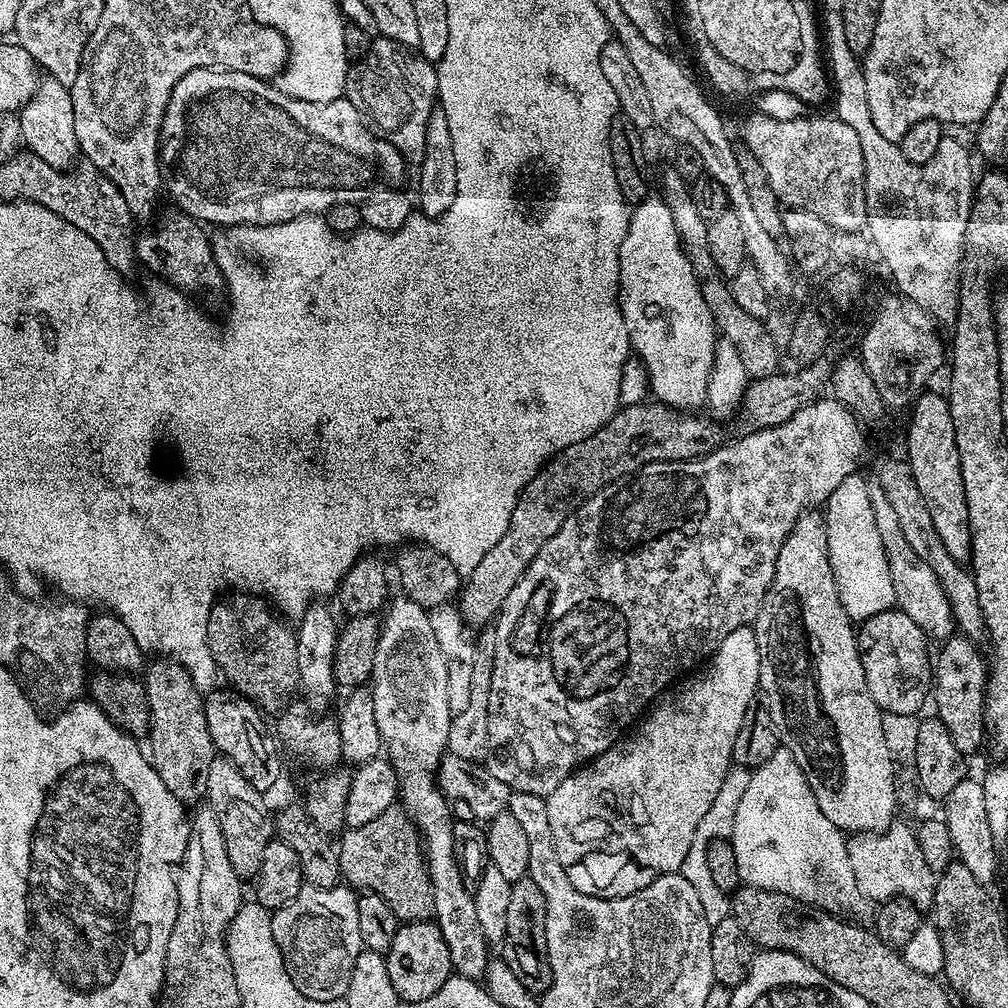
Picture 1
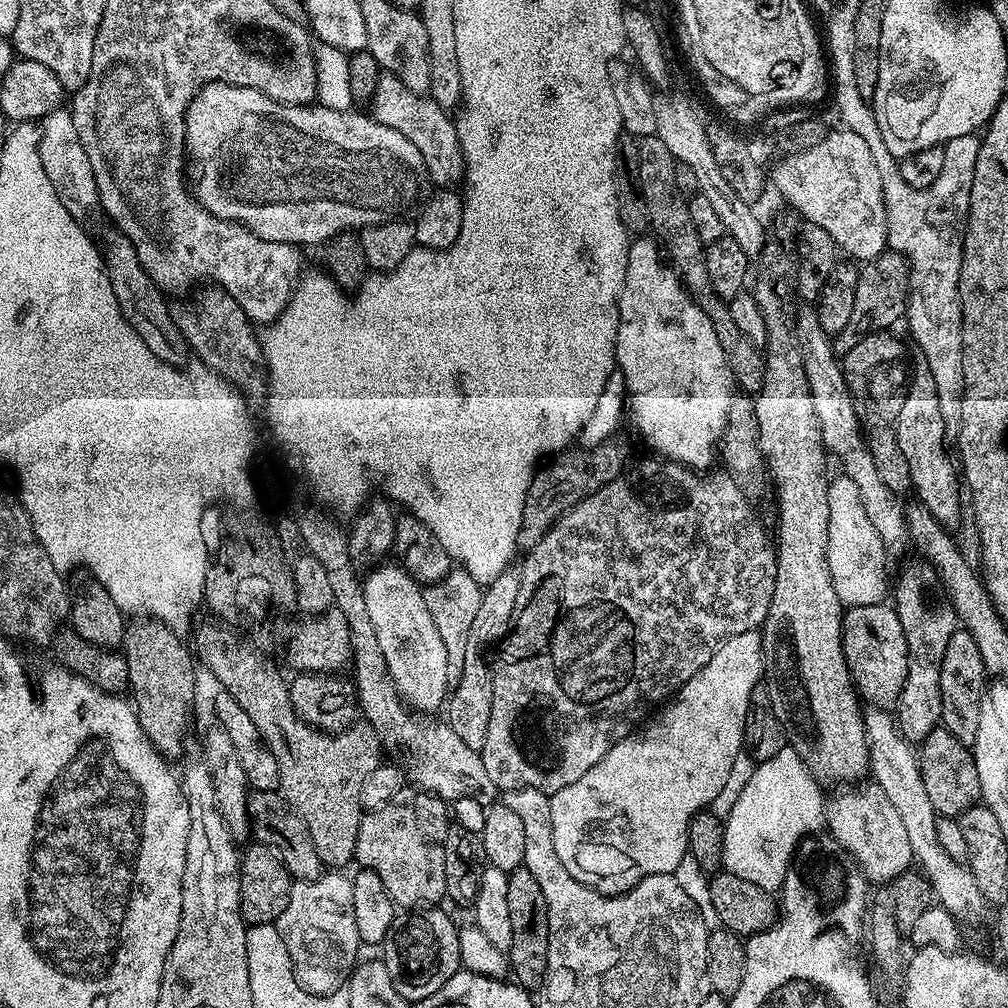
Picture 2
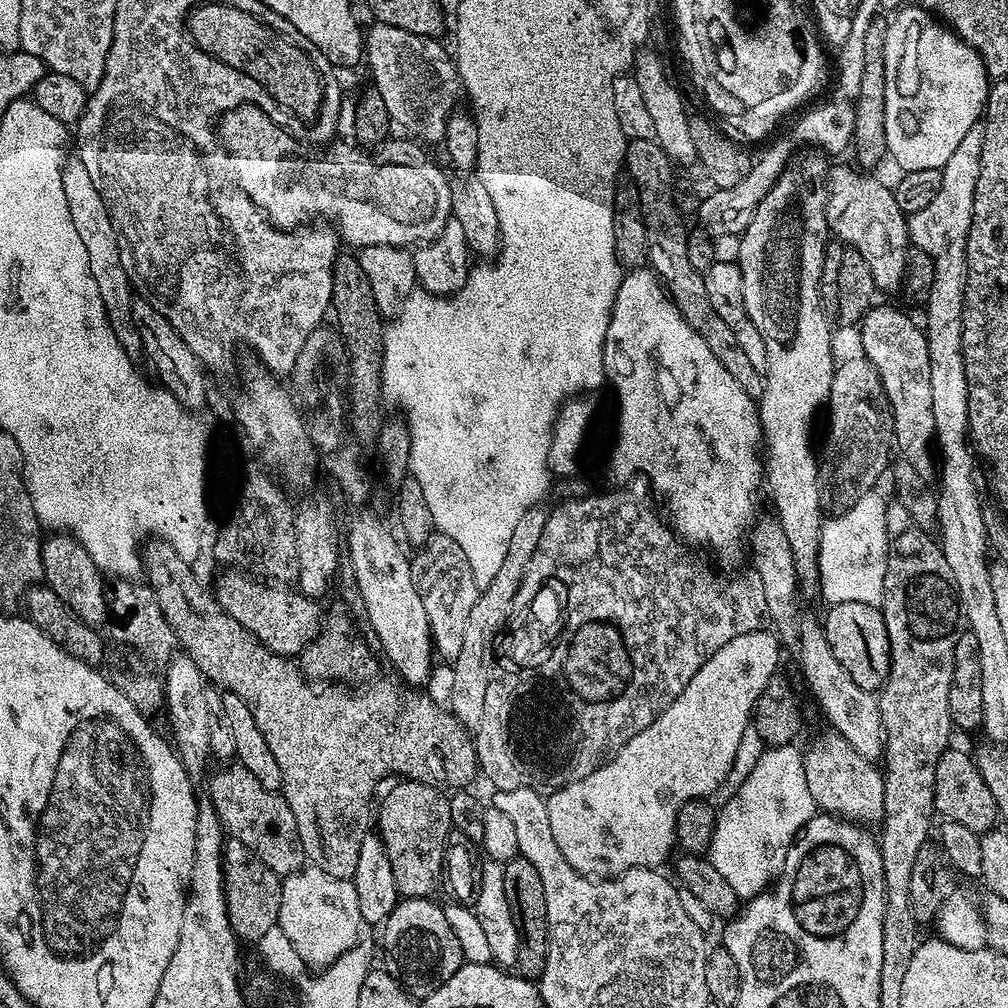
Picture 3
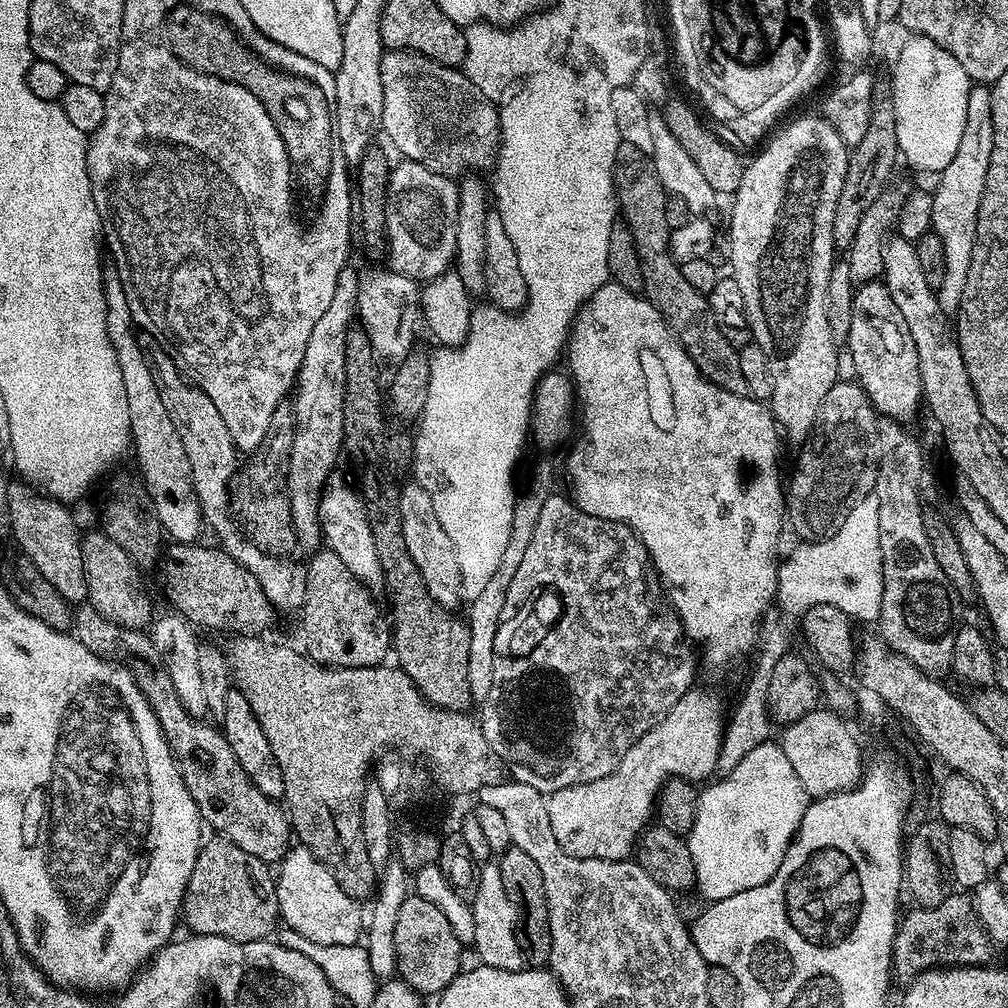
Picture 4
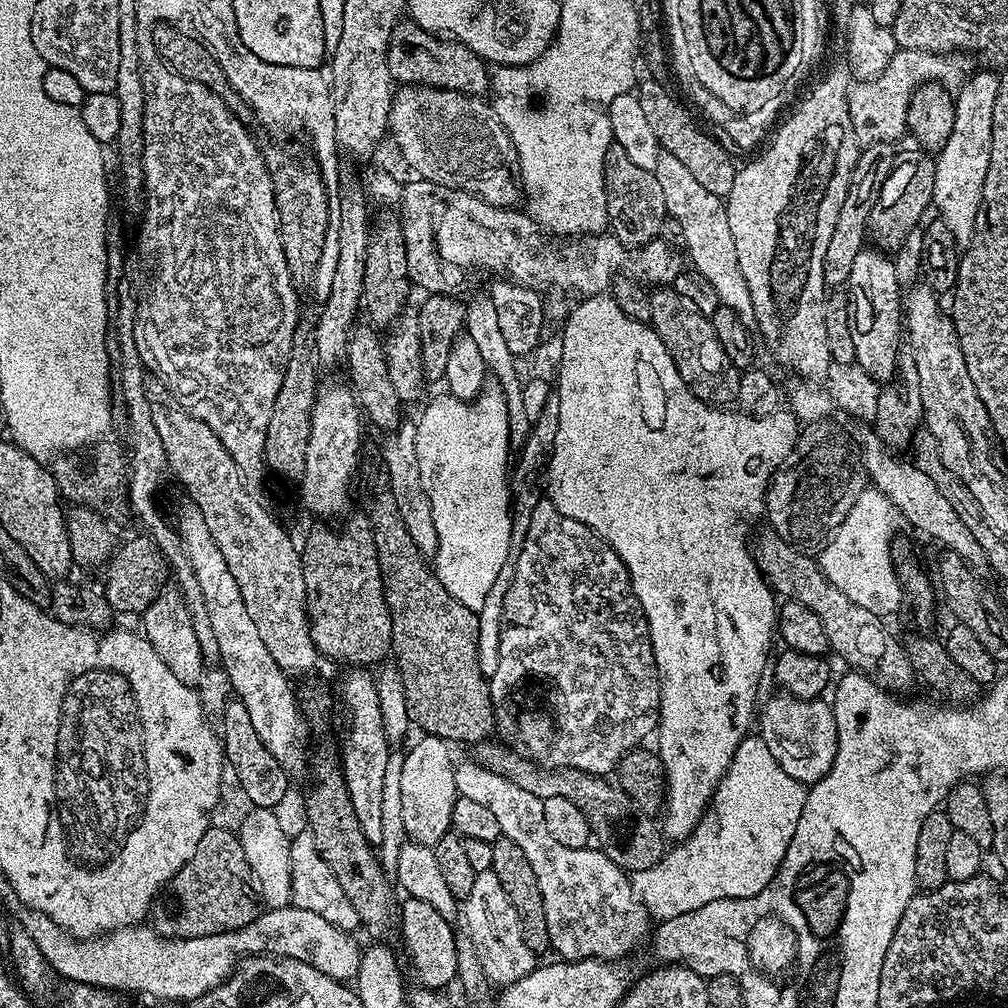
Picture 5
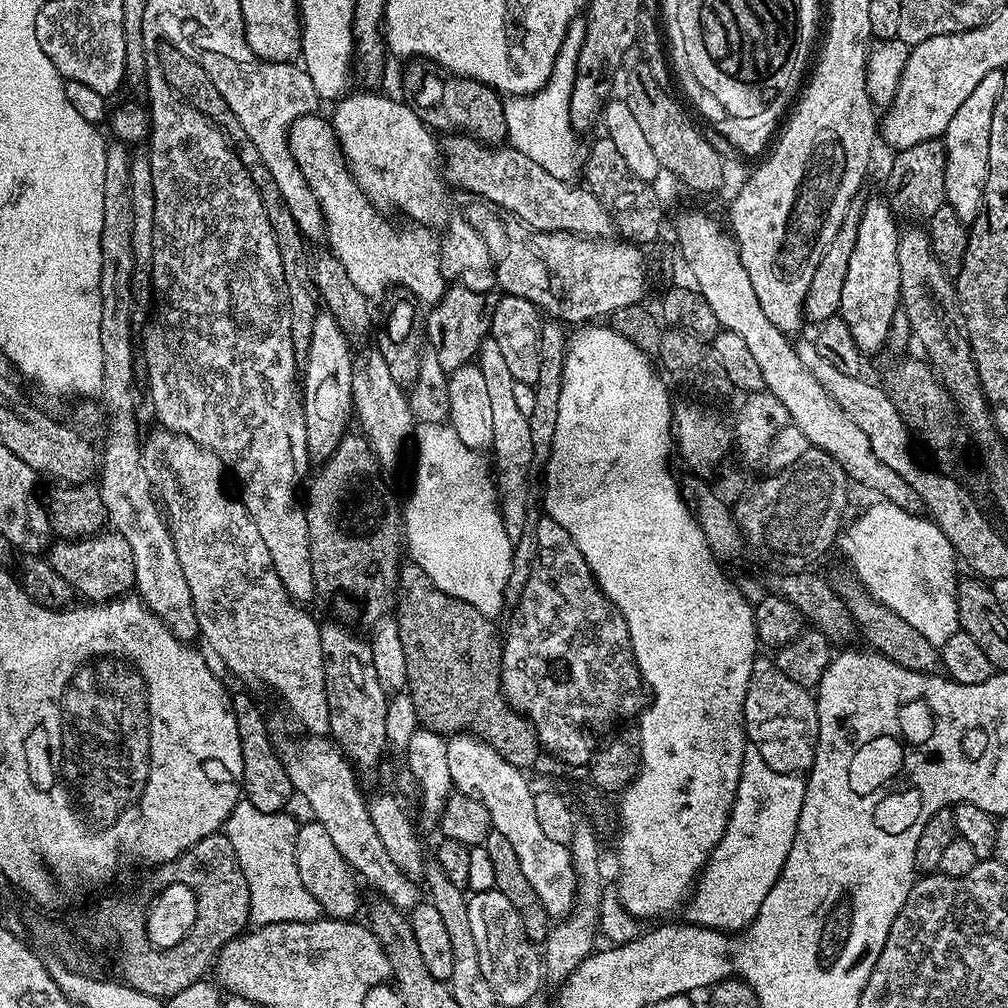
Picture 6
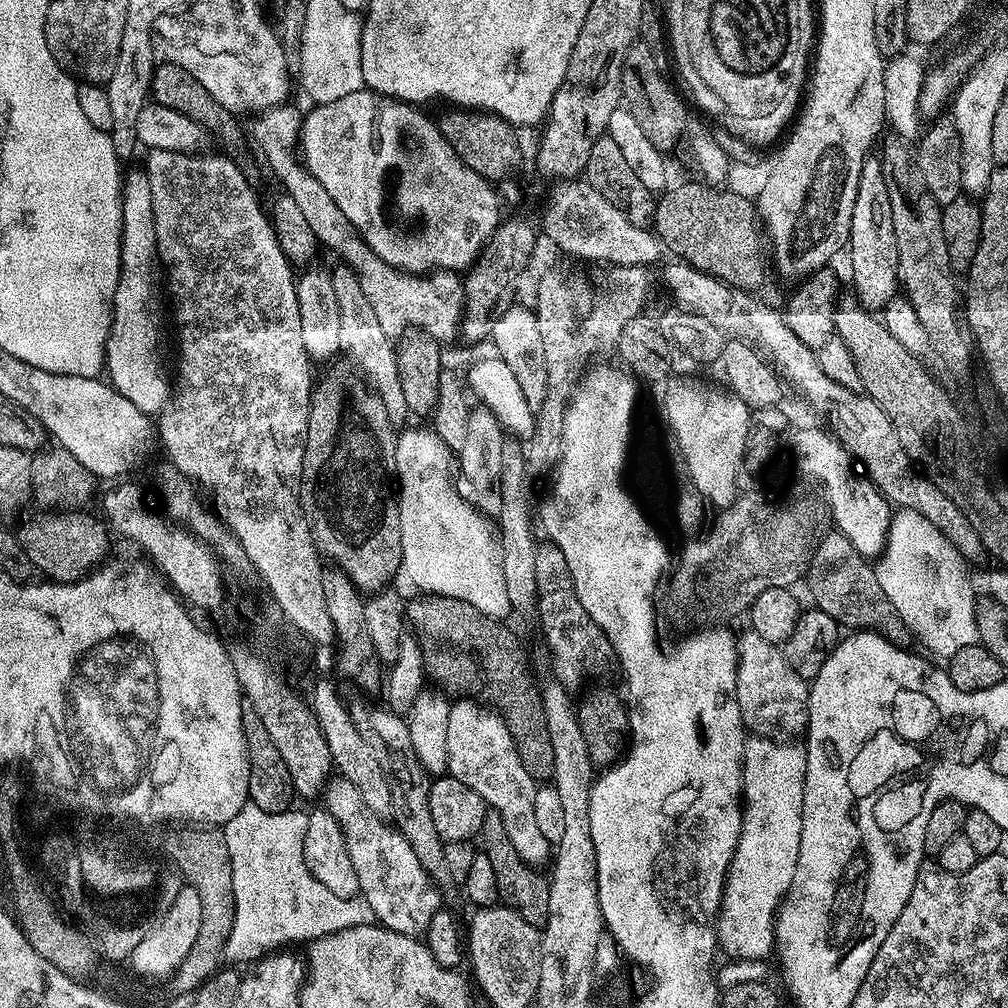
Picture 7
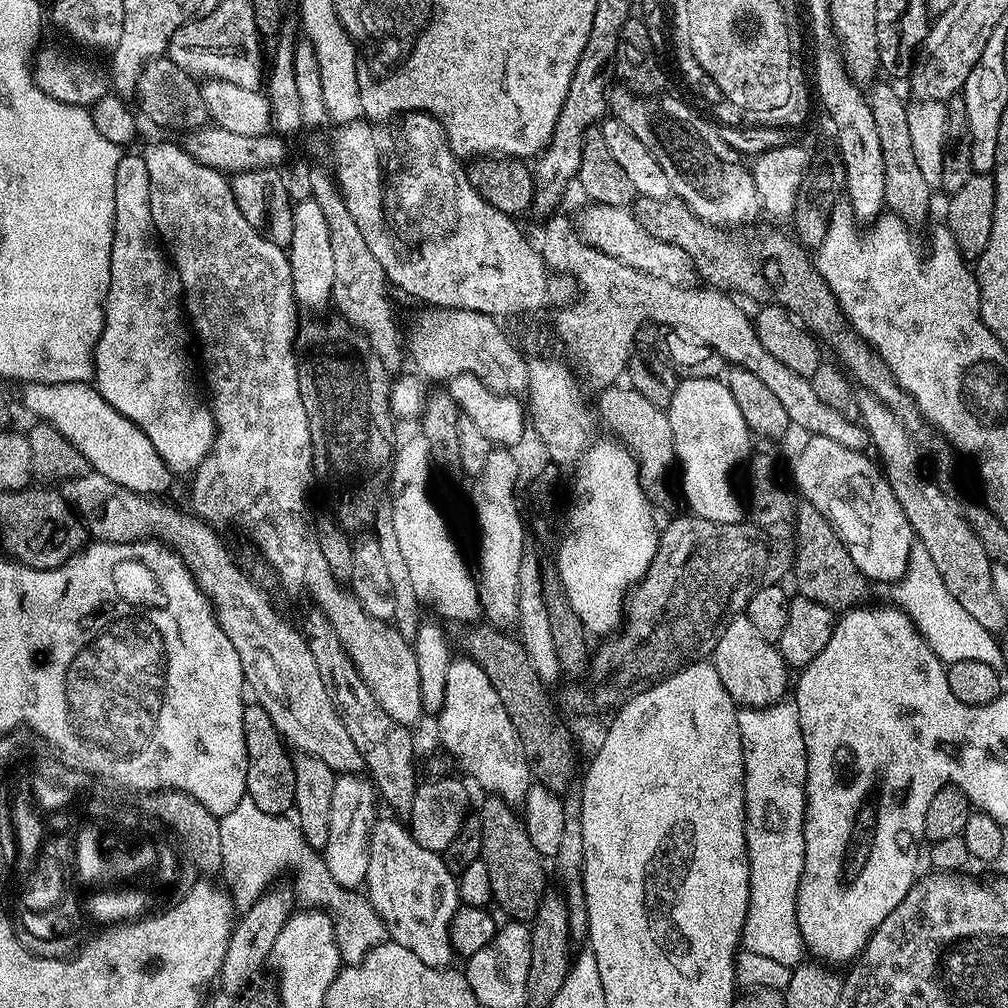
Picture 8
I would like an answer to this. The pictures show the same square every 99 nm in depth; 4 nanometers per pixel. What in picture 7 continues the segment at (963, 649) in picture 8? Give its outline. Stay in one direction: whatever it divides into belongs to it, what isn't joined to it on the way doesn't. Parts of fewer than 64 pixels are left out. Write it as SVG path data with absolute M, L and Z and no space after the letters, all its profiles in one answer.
M901 508L891 517L888 540L885 542L884 551L874 564L878 586L882 586L886 598L890 598L894 610L898 610L902 622L908 627L908 631L912 633L918 644L920 640L921 646L925 648L923 651L933 652L933 654L928 653L933 657L953 656L958 654L958 650L963 650L978 641L978 628L974 622L978 592L972 589L963 566L965 567L961 557L954 554L952 541L929 520L922 518L922 514L909 508Z

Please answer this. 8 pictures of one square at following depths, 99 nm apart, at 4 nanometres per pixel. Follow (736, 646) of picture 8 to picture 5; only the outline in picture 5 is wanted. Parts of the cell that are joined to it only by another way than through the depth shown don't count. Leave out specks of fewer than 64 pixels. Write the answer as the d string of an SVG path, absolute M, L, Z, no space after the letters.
M772 694L763 701L762 711L758 716L758 734L770 746L770 752L782 770L790 774L800 784L811 786L834 766L838 750L838 730L834 722L831 703L827 699L803 700L787 694Z

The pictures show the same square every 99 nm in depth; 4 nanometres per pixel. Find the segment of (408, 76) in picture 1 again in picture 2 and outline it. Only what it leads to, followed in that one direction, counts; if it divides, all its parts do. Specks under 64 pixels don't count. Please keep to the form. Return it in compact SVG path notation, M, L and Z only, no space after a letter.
M391 74L381 75L372 99L370 115L382 126L390 126L390 130L398 130L402 138L410 138L414 146L418 146L418 154L422 154L426 176L429 181L440 184L436 186L456 186L464 179L464 155L456 134L453 117L445 109L438 106L431 95L410 90L398 77Z

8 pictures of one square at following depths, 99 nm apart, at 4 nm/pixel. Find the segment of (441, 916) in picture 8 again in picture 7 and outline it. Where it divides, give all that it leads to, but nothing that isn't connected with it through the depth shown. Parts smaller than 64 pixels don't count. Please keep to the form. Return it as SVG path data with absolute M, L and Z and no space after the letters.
M329 779L322 793L323 800L323 807L342 826L350 862L354 862L354 872L358 874L359 895L369 902L375 919L403 936L423 937L430 918L441 911L442 888L428 875L422 862L418 862L418 854L414 854L410 842L385 817L371 812L366 802L362 802L362 794L348 780Z

